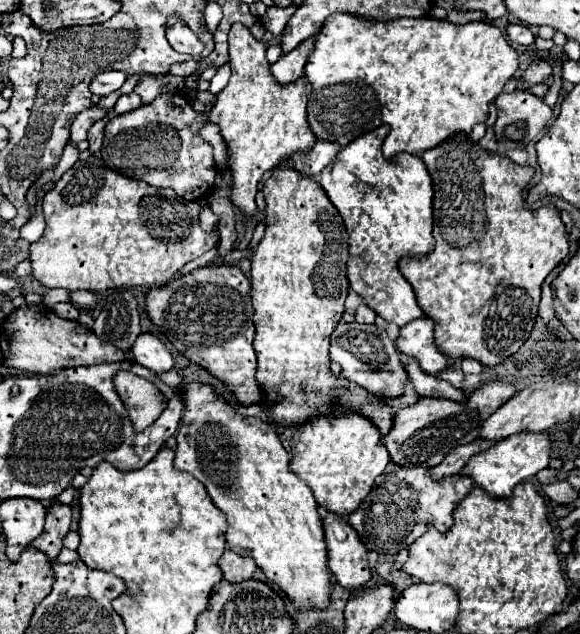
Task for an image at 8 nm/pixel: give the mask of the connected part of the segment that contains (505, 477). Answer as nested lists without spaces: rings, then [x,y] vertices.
[[[522,433],[522,435],[512,435],[504,441],[498,441],[496,445],[492,445],[488,451],[478,453],[470,459],[470,463],[464,467],[464,471],[460,471],[460,475],[470,477],[474,481],[476,487],[480,487],[482,491],[486,491],[490,497],[494,499],[506,499],[512,495],[512,489],[534,477],[540,469],[544,469],[550,461],[550,435],[548,433]]]

